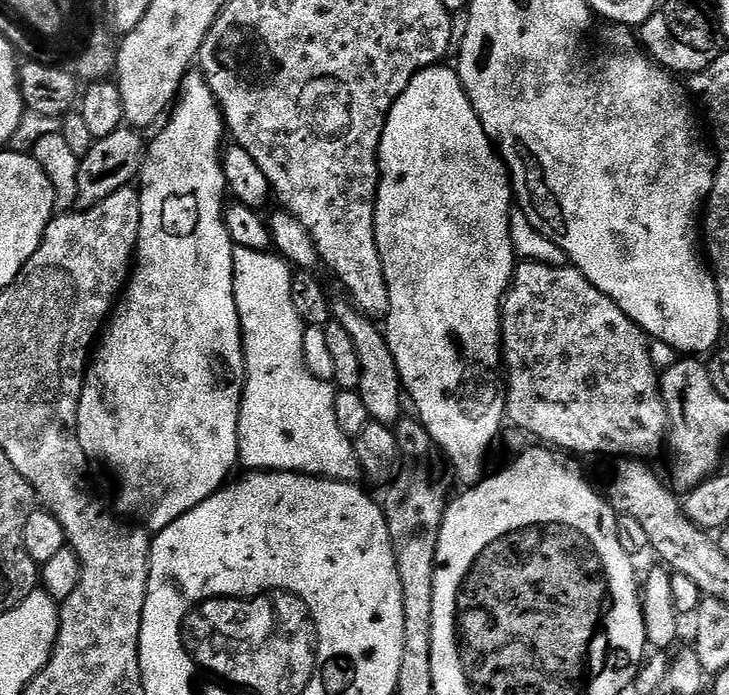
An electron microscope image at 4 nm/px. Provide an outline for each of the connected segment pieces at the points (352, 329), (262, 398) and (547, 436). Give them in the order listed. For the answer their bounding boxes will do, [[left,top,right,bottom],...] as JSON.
[[331,299,402,425],[232,247,361,482],[500,260,669,457]]

